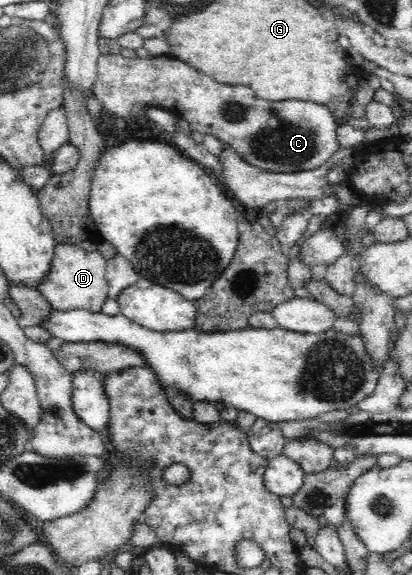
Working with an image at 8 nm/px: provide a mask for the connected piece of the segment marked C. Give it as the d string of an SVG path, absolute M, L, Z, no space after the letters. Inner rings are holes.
M118 53L101 54L99 57L93 91L102 108L107 108L117 117L137 117L145 114L148 107L162 108L177 117L185 118L193 130L212 134L225 147L239 153L245 162L274 173L296 173L319 168L334 152L342 148L335 133L339 126L338 120L321 104L304 100L265 100L251 87L217 83L193 66L171 56L137 57L133 60Z

